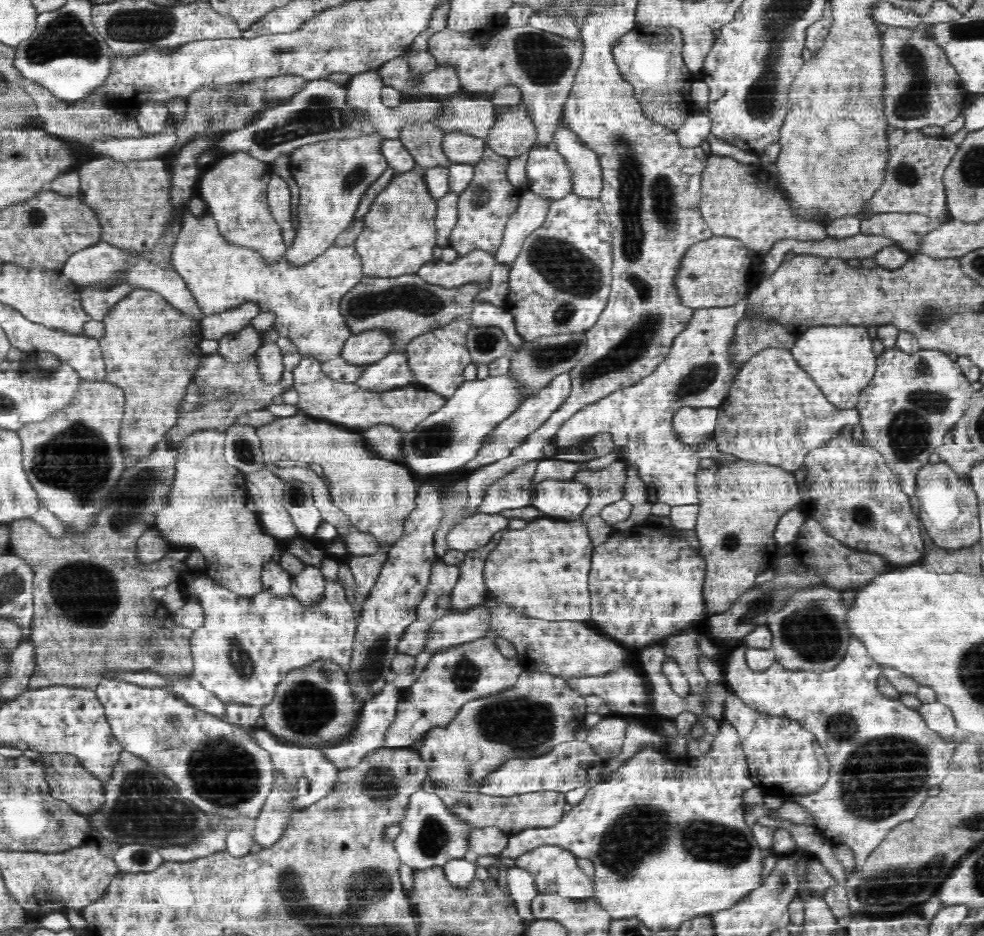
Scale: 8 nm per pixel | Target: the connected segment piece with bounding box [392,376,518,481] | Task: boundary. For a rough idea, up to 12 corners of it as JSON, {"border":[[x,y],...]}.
{"border":[[509,376],[465,380],[392,460],[458,471],[516,408]]}

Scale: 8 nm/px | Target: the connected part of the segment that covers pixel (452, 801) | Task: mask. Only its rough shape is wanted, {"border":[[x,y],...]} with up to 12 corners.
{"border":[[435,787],[448,813],[468,827],[511,836],[564,815],[566,793],[512,796]]}

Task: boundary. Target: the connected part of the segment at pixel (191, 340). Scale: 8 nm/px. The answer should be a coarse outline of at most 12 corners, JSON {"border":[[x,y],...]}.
{"border":[[137,288],[104,318],[120,443],[150,454],[207,356],[201,318]]}

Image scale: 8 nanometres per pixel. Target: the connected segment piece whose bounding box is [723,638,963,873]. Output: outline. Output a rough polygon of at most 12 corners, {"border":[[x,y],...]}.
{"border":[[851,638],[832,670],[723,680],[821,738],[830,778],[785,794],[850,871],[917,818],[963,740],[880,695]]}

